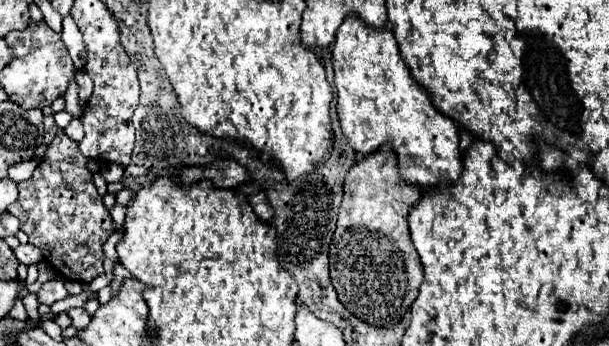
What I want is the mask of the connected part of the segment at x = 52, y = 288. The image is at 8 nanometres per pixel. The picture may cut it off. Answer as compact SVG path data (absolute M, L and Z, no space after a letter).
M56 275L54 279L42 283L40 291L36 291L36 299L38 303L44 303L44 305L52 305L54 301L58 299L64 299L68 295L66 287L64 287L64 279L60 275Z

